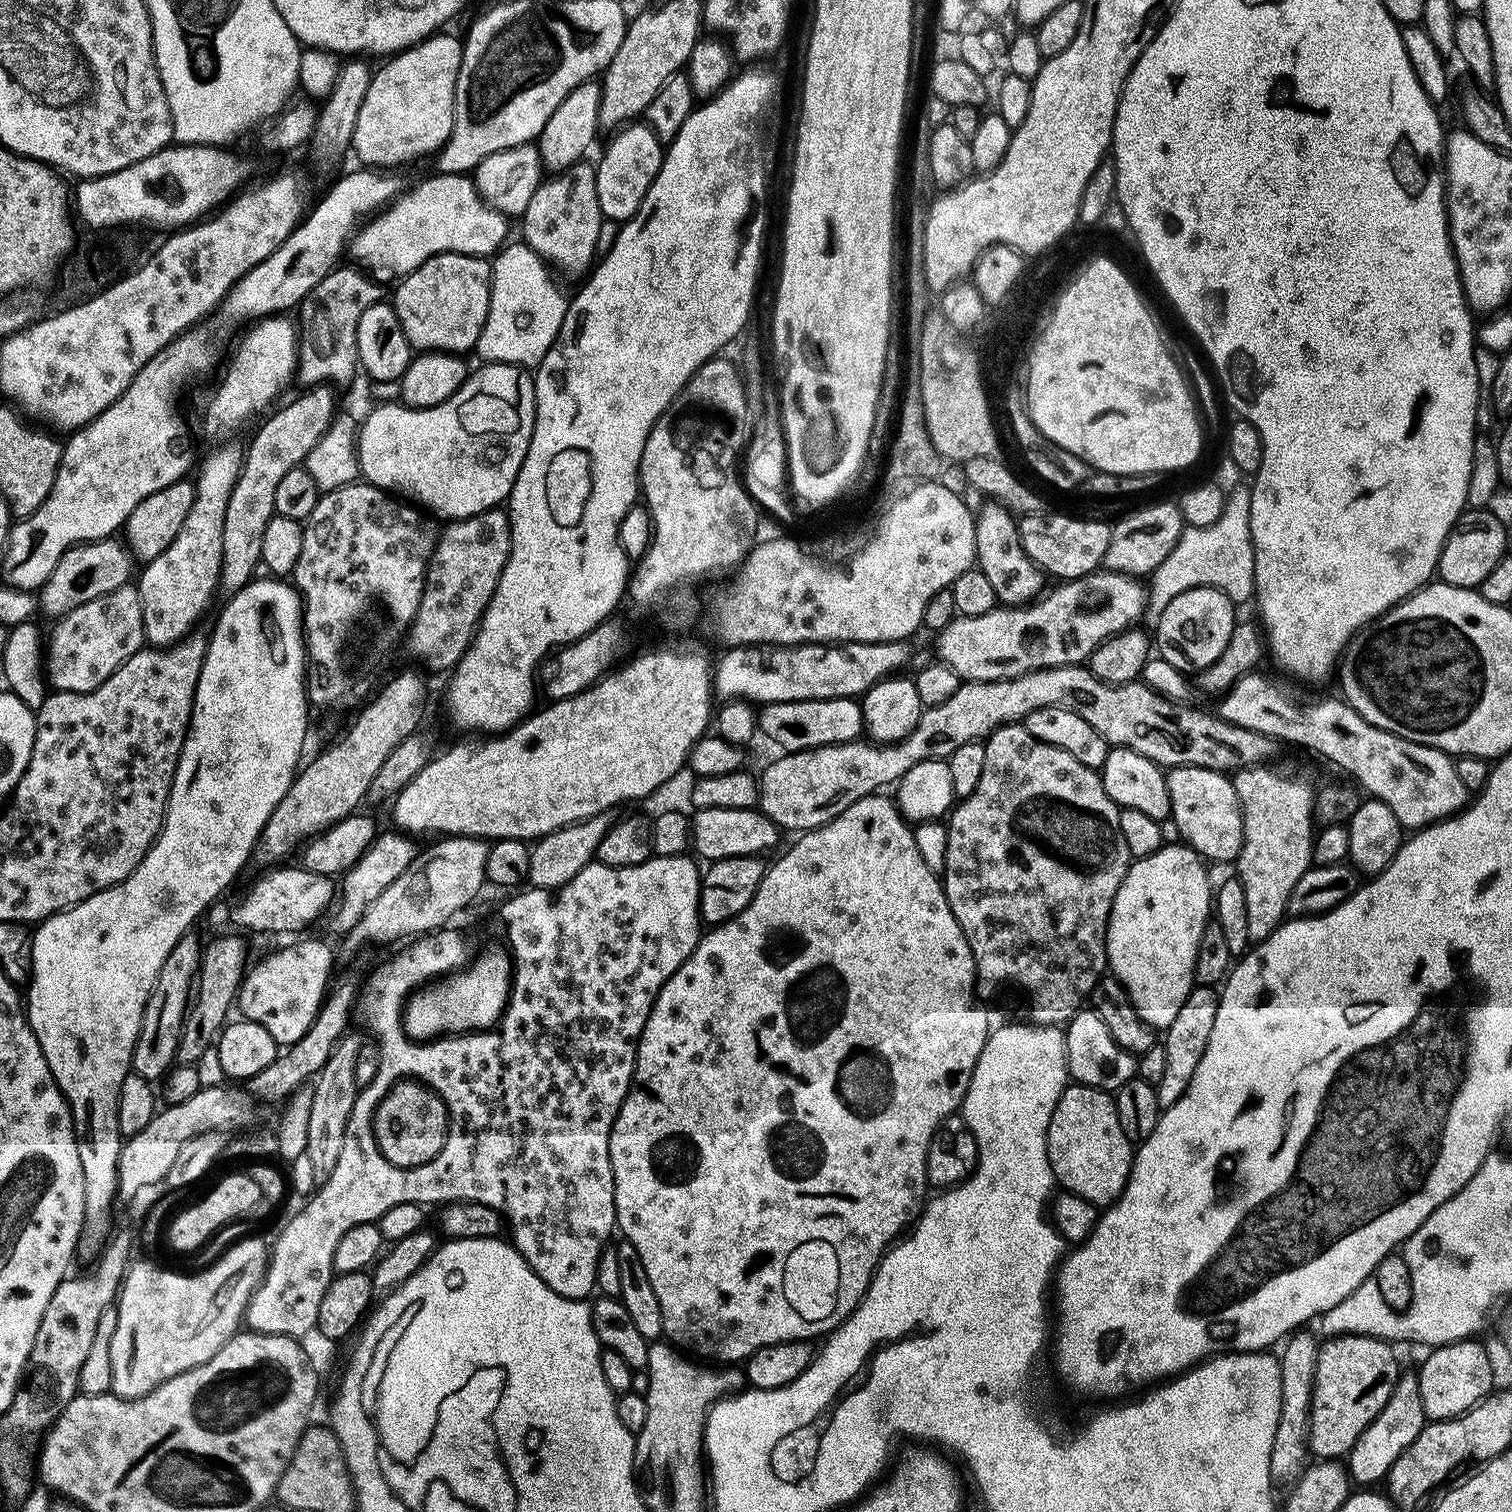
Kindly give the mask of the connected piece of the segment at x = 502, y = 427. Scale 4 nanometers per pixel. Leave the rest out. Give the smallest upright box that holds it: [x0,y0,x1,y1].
[358,363,536,522]

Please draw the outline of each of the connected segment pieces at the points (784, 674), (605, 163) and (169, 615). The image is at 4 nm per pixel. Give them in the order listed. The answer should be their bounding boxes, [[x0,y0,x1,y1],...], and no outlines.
[[714,643,912,706],[596,122,666,222],[138,442,246,649]]

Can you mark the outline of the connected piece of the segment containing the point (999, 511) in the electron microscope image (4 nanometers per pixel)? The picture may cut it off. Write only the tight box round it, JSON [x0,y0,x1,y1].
[976,504,1046,608]

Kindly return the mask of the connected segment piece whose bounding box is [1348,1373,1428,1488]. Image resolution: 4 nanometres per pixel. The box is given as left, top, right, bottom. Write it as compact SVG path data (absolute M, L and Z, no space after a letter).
M1405 1373L1396 1384L1386 1409L1367 1428L1366 1434L1362 1434L1349 1453L1348 1469L1352 1482L1362 1488L1376 1486L1378 1482L1383 1483L1394 1463L1418 1440L1427 1425L1419 1377L1415 1373Z

